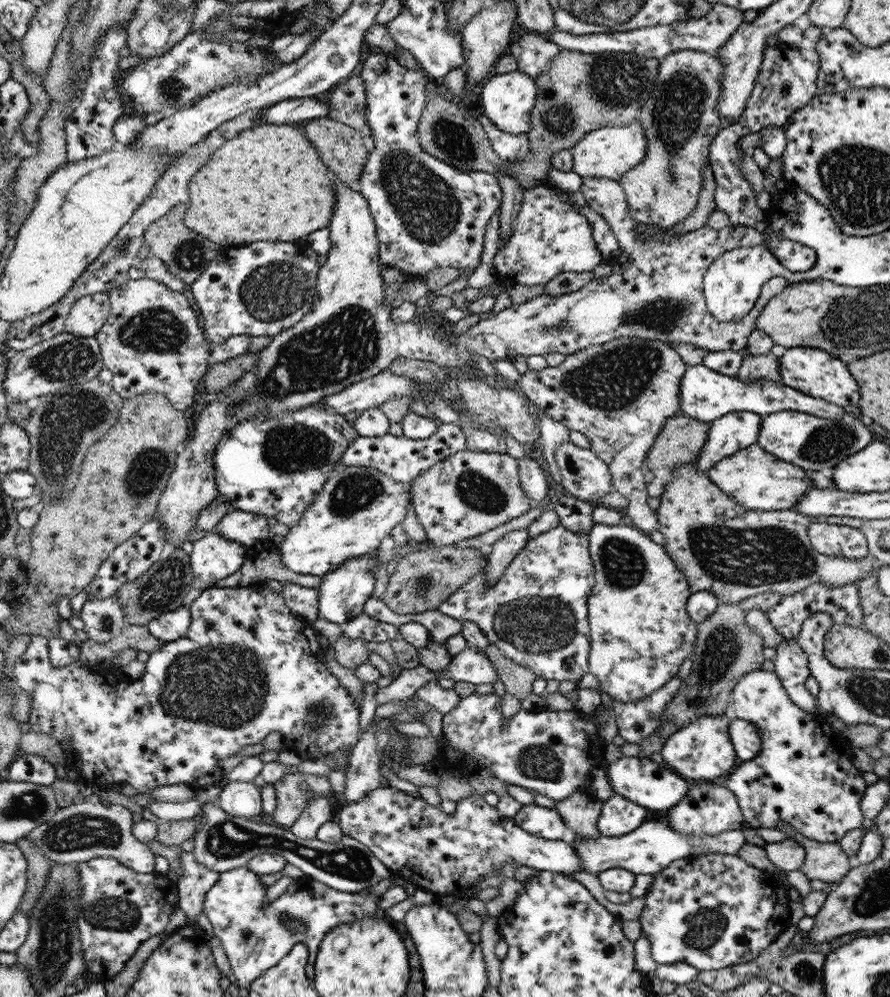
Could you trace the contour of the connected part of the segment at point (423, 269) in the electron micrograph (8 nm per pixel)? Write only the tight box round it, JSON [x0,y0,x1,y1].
[357,50,503,279]

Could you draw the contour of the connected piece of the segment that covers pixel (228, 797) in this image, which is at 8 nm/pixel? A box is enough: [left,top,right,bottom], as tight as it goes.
[218,781,263,816]

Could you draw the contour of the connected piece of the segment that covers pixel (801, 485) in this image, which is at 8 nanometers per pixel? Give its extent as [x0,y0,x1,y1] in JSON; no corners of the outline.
[707,442,814,510]

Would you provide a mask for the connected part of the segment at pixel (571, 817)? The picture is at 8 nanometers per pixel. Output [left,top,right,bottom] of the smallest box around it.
[554,793,603,839]

